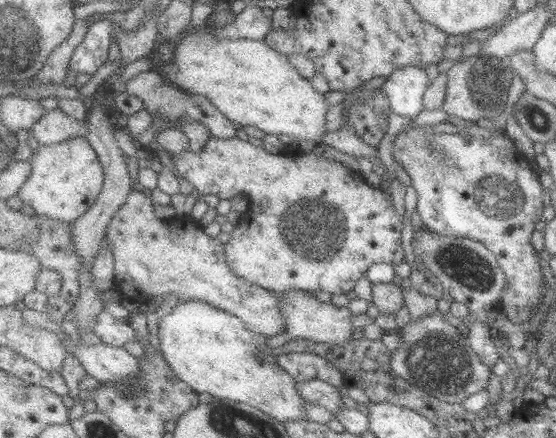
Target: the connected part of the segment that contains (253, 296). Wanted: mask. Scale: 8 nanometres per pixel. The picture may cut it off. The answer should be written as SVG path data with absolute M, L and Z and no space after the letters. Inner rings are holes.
M133 191L112 218L105 235L116 260L118 291L128 296L142 291L144 303L149 302L151 295L165 299L174 293L178 302L208 302L232 312L232 315L240 316L249 323L252 331L268 337L285 332L287 322L280 309L278 294L240 277L230 267L225 244L204 233L198 221L191 216L176 219L174 223L156 217L149 196L141 191Z

